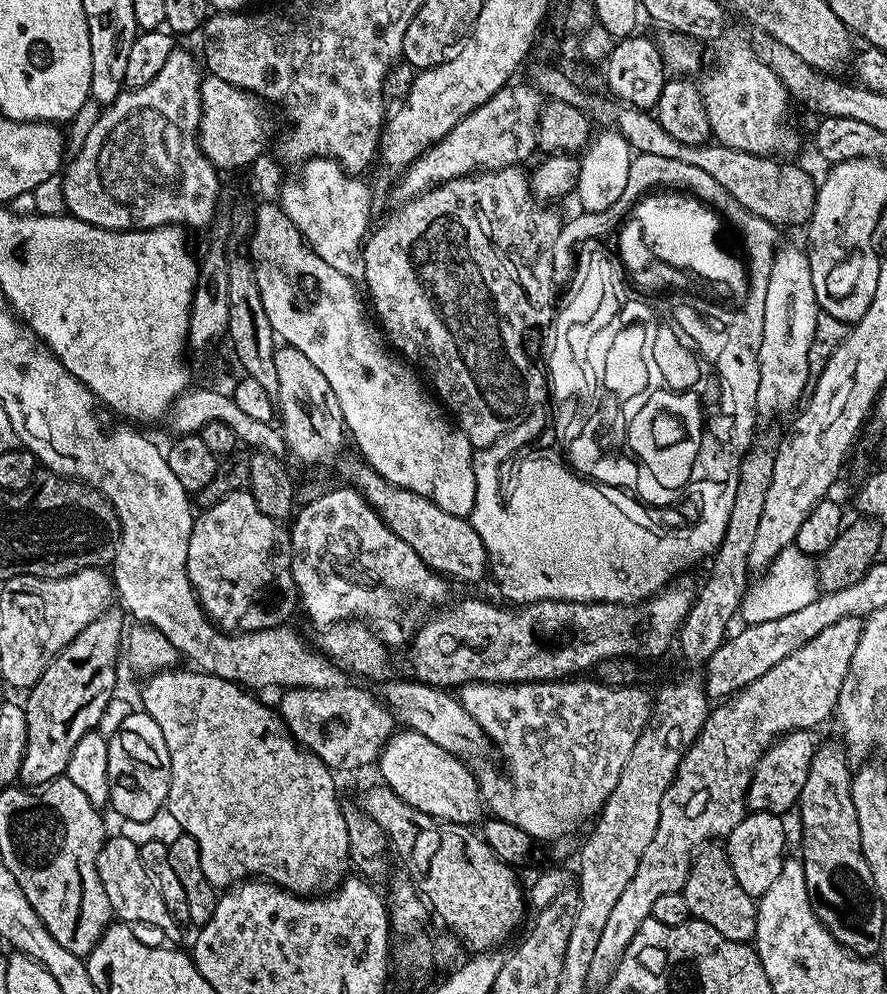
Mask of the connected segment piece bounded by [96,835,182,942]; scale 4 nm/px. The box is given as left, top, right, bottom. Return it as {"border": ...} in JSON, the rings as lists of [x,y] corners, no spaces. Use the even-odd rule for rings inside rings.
{"border":[[[109,835],[102,850],[98,850],[96,865],[98,878],[102,878],[102,890],[106,890],[106,898],[110,898],[112,914],[117,921],[129,926],[136,926],[136,923],[149,924],[168,939],[165,941],[176,942],[182,928],[181,921],[176,920],[170,910],[166,910],[166,902],[162,902],[162,890],[158,890],[146,866],[142,866],[140,844],[137,841],[132,841],[128,836]]]}

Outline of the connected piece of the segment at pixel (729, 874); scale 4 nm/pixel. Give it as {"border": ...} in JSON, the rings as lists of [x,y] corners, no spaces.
{"border":[[[708,842],[693,855],[692,864],[688,868],[688,877],[683,886],[689,917],[706,922],[706,926],[714,926],[722,938],[751,941],[756,934],[757,901],[742,886],[738,886],[738,878],[734,878],[734,870],[728,861],[728,853],[719,843]]]}

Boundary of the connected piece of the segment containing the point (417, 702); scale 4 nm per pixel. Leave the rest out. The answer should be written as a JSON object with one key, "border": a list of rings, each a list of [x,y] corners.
{"border":[[[407,678],[408,680],[396,680],[384,688],[383,699],[390,709],[393,717],[409,732],[417,732],[430,742],[442,746],[450,754],[473,762],[479,756],[484,756],[490,749],[490,741],[487,734],[470,718],[470,714],[449,691],[443,688],[435,688],[429,684],[423,684],[421,680]]]}

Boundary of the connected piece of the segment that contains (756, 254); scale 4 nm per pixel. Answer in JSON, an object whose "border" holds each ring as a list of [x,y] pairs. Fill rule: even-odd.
{"border":[[[648,153],[633,155],[630,178],[626,178],[626,190],[622,190],[623,203],[625,205],[629,204],[629,206],[635,205],[645,194],[660,189],[683,190],[715,210],[725,221],[728,219],[730,223],[736,224],[741,238],[744,239],[744,252],[748,255],[748,258],[746,257],[746,269],[749,285],[746,300],[753,305],[742,305],[740,316],[732,314],[727,317],[727,320],[732,323],[732,328],[736,328],[736,332],[752,332],[752,328],[756,328],[756,324],[763,324],[763,303],[766,300],[770,270],[775,262],[775,252],[778,247],[778,241],[776,241],[778,228],[770,221],[744,209],[717,179],[713,179],[712,175],[706,174],[701,167],[680,162],[675,158],[662,158],[661,155]]]}

